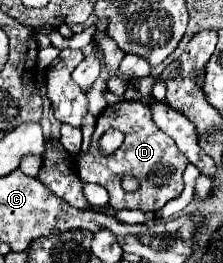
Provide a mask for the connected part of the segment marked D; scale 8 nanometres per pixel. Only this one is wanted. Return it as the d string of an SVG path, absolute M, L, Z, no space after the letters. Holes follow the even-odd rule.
M120 101L116 105L108 105L100 117L98 125L92 135L92 143L88 153L76 155L78 163L78 175L84 183L98 183L102 185L110 195L110 205L116 209L140 209L140 211L160 211L170 199L178 197L184 189L182 173L188 165L188 159L176 149L174 141L152 121L152 111L142 101ZM108 129L120 129L126 139L122 147L110 155L104 157L98 151L98 139ZM124 173L132 173L140 179L140 189L134 193L126 193L120 187L120 179Z

